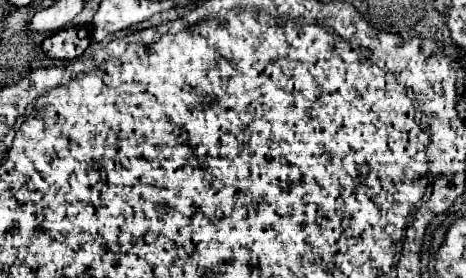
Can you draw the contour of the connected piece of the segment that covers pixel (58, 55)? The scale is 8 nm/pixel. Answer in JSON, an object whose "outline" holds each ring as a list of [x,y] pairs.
{"outline":[[[68,27],[68,29],[62,29],[60,33],[54,33],[48,39],[44,39],[42,51],[46,53],[46,57],[60,59],[60,61],[76,59],[76,55],[80,57],[84,53],[84,49],[88,47],[90,39],[80,39],[76,35],[76,31],[78,31],[78,27]]]}

